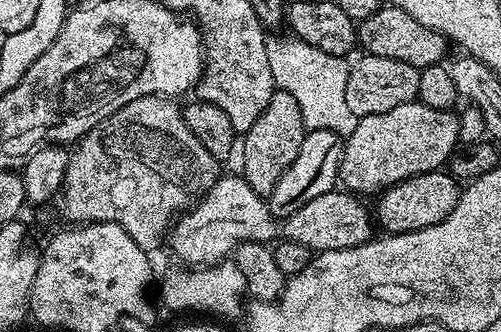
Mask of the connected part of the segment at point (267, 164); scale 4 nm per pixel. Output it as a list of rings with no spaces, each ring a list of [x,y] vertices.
[[[273,91],[270,102],[266,102],[266,110],[258,114],[258,122],[254,122],[254,126],[250,126],[250,130],[242,136],[242,175],[254,194],[265,198],[272,195],[274,186],[278,186],[278,178],[282,178],[290,162],[298,158],[305,131],[302,112],[294,96]]]

